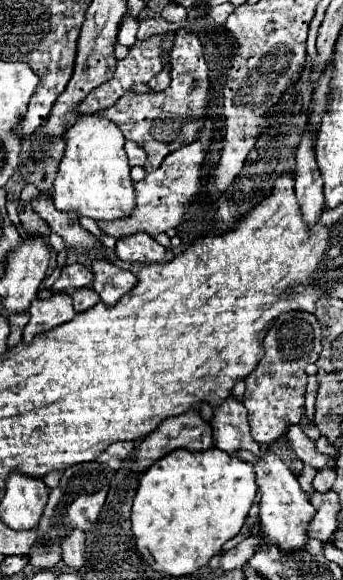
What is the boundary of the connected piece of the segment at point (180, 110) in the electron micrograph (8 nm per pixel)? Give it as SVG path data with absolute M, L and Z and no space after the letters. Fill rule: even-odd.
M176 30L174 48L170 52L170 86L158 94L124 94L120 102L98 112L98 116L110 118L124 134L126 140L134 140L142 147L148 160L143 166L146 172L152 172L160 166L160 162L172 154L174 150L194 142L204 128L204 120L208 116L210 92L208 92L208 64L204 58L202 44L192 30Z

